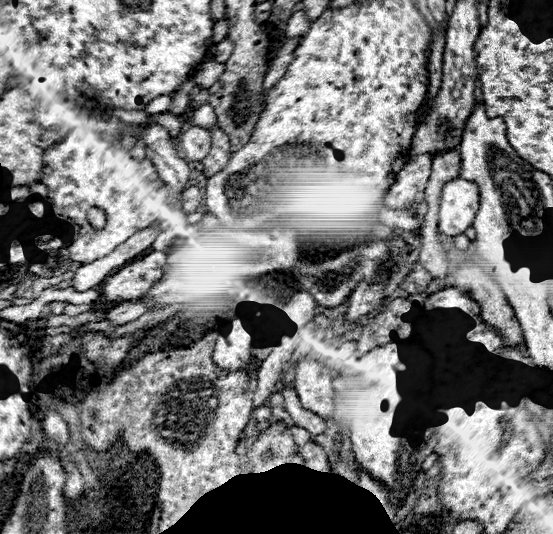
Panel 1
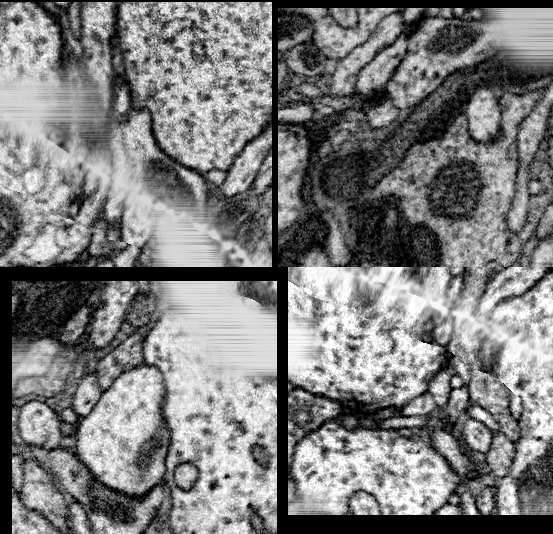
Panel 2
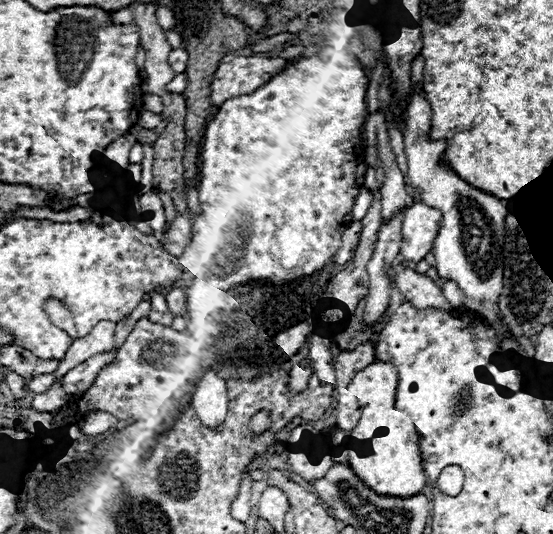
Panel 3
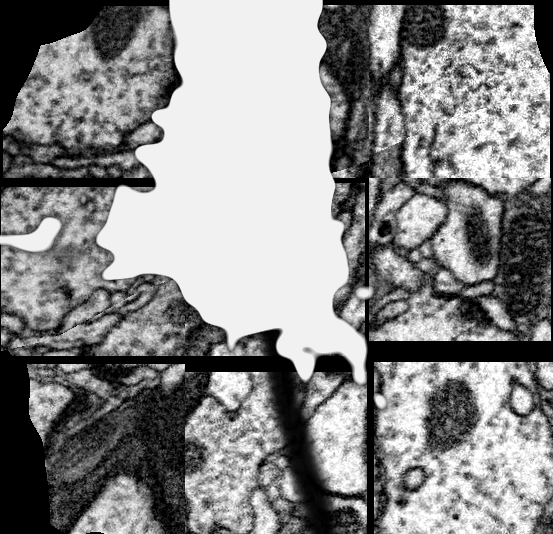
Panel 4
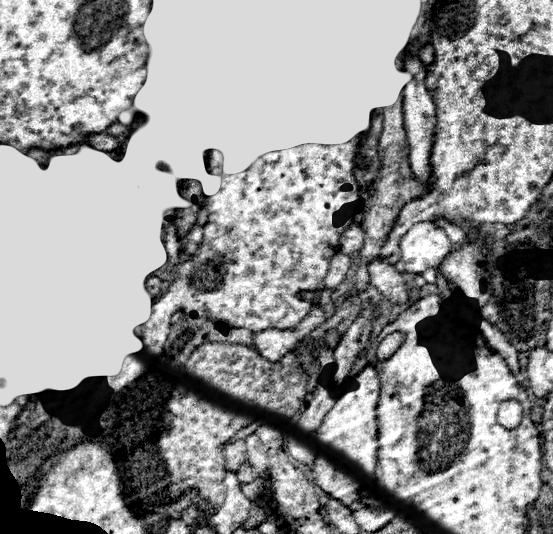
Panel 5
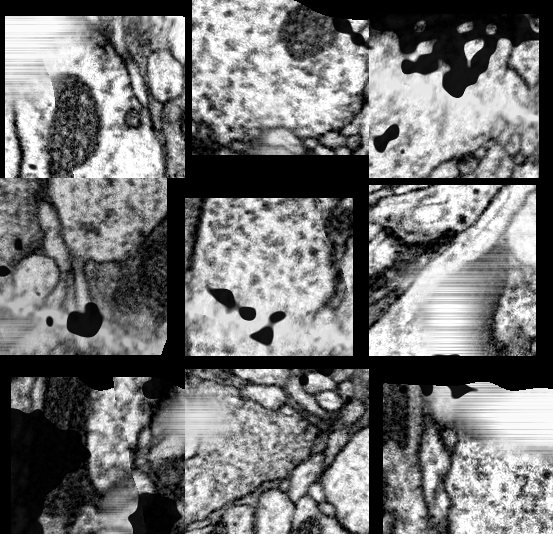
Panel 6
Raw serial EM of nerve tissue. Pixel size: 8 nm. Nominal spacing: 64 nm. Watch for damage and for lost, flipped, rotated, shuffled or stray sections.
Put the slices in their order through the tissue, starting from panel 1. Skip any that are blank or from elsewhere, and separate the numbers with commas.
1, 2, 3, 4, 5, 6

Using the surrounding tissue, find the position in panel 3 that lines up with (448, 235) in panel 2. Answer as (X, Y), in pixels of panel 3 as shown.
(174, 521)

